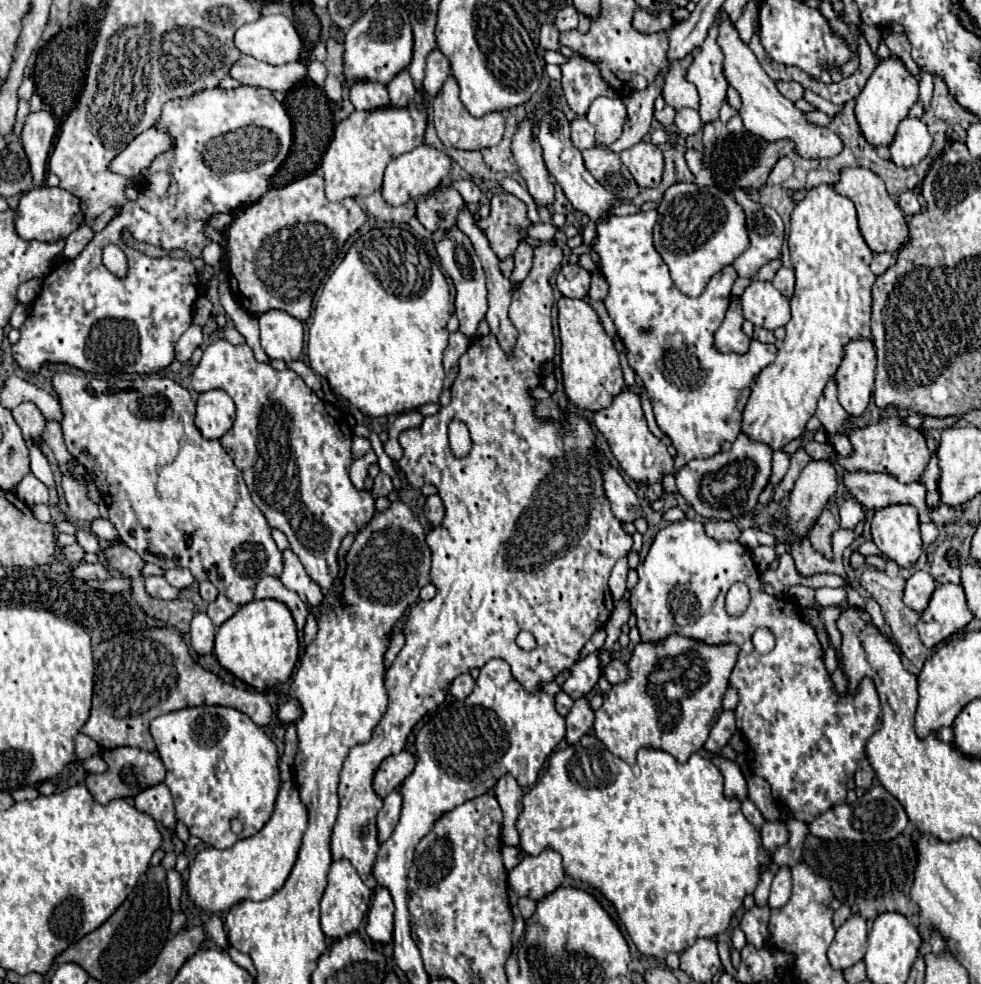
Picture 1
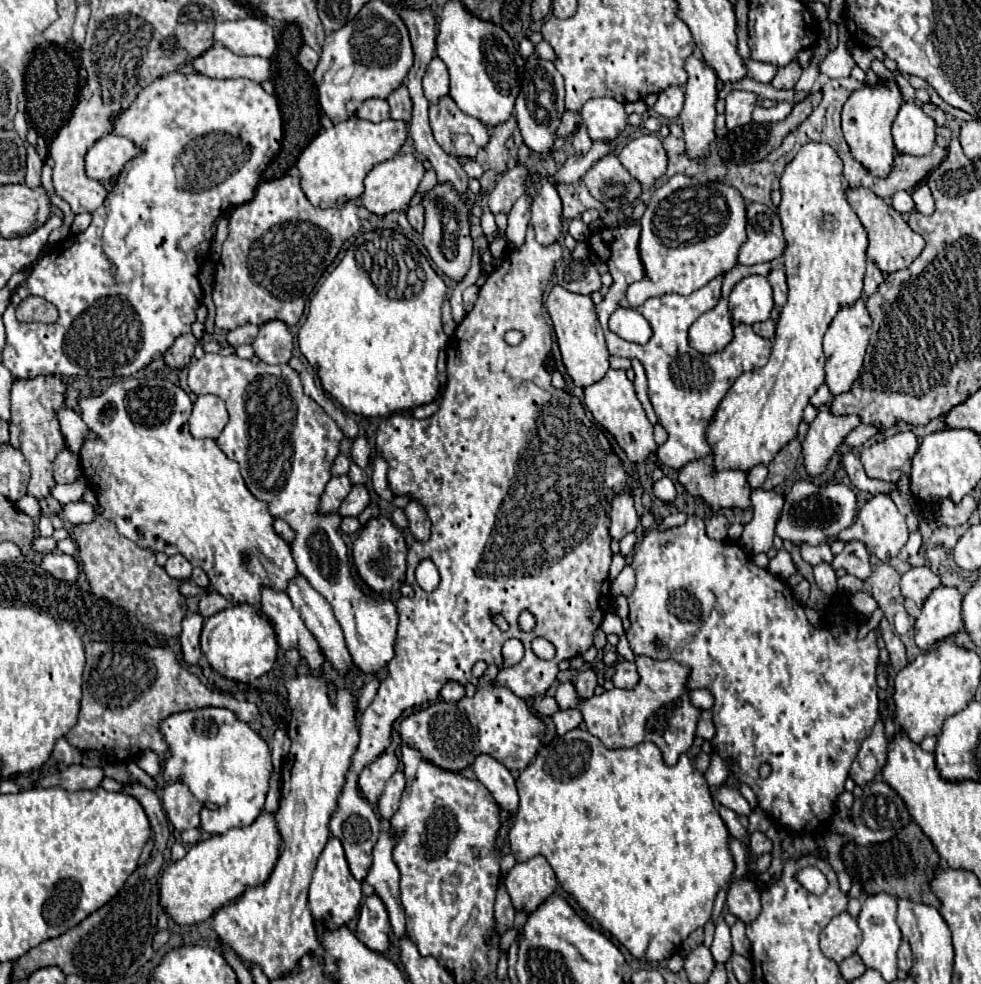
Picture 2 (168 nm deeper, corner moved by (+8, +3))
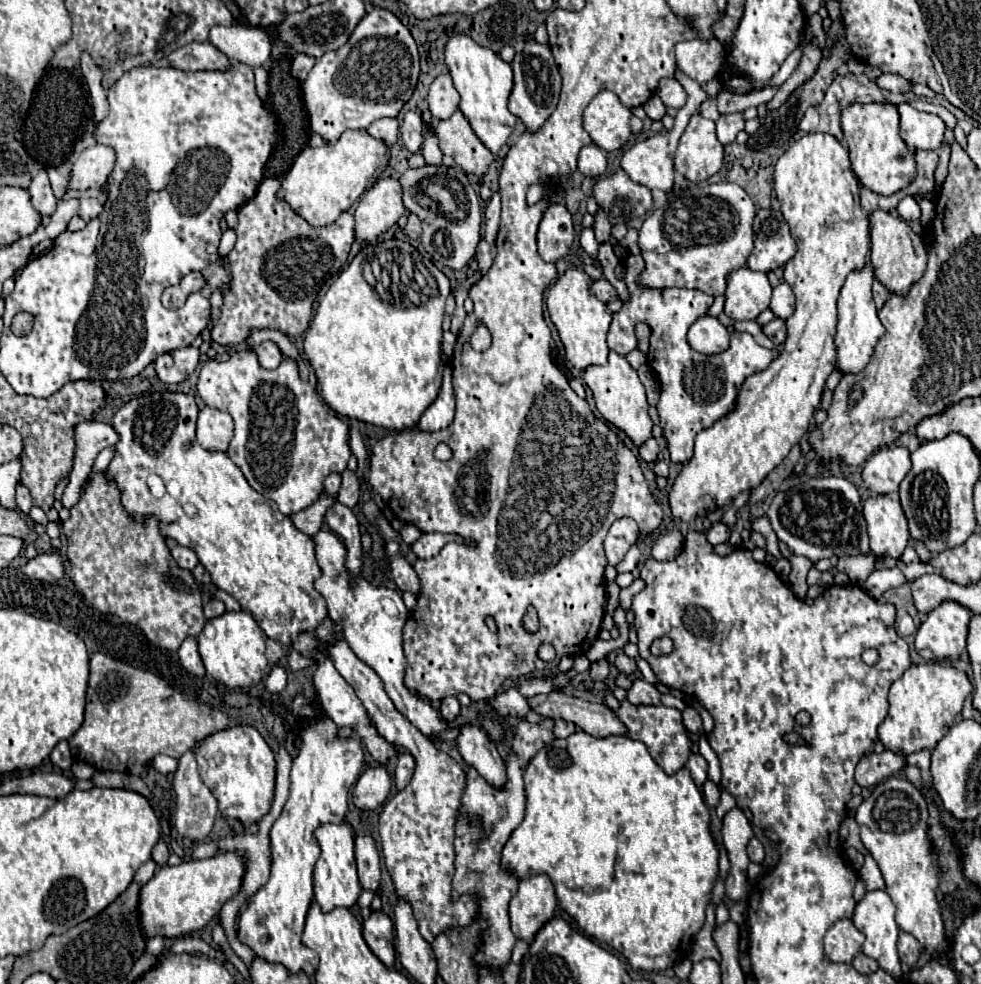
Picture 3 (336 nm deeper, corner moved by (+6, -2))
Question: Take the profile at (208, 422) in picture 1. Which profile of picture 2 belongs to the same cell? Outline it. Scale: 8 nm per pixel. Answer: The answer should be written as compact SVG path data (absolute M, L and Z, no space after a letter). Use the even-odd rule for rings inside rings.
M198 396L190 416L190 432L194 438L216 440L228 424L228 412L218 396Z

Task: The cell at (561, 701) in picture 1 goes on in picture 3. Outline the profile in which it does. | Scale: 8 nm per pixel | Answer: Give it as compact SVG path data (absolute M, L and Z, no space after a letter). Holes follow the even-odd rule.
M518 689L504 691L492 701L492 705L498 711L498 715L516 715L526 719L526 715L530 713L530 703Z

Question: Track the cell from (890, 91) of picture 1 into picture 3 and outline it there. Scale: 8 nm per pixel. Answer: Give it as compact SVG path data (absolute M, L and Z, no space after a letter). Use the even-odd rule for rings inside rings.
M854 103L842 111L842 131L848 141L852 169L862 185L880 195L892 195L914 179L914 155L898 133L898 119L898 109L888 103Z

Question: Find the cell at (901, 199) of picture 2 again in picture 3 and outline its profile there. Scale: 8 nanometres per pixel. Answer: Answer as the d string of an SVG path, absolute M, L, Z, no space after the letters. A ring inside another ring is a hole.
M904 197L898 207L896 207L898 215L904 219L904 221L918 221L920 219L920 207L916 203L914 197Z

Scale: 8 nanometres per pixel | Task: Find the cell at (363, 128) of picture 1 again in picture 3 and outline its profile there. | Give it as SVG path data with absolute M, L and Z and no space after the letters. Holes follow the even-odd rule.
M350 129L332 145L304 149L286 173L278 197L290 203L290 207L294 207L294 211L298 211L310 225L330 225L384 173L388 161L390 147L382 139L372 137L368 131Z

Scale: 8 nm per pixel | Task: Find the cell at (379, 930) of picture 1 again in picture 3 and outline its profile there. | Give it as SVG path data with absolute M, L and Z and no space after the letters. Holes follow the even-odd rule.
M372 911L362 925L362 935L370 951L386 963L386 967L394 965L394 923L384 911Z

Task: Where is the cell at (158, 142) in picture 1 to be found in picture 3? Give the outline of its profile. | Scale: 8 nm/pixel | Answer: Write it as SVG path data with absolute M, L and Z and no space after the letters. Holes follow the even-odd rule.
M90 145L72 165L72 175L68 181L68 189L86 191L86 189L102 189L116 165L116 151L106 145Z

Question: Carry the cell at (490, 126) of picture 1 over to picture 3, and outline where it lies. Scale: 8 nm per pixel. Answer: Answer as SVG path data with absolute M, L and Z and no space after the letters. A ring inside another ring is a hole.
M454 111L450 119L438 121L436 135L440 139L440 151L454 157L456 165L474 175L484 175L494 163L490 149L476 137L462 111Z

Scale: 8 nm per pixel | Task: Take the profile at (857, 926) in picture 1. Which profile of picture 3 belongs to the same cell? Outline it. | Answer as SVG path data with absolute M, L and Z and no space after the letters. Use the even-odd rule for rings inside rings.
M850 919L834 923L824 935L824 953L834 963L850 963L856 953L862 951L864 935L854 927Z

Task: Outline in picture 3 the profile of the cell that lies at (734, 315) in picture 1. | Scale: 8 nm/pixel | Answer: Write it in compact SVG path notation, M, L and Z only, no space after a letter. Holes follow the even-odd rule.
M716 317L698 319L688 331L688 343L704 355L718 355L728 349L728 331Z

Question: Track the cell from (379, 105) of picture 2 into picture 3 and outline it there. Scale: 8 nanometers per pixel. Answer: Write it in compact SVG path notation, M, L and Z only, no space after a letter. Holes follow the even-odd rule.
M384 117L374 121L368 129L366 129L372 137L386 141L388 145L394 145L398 141L398 119L396 117Z

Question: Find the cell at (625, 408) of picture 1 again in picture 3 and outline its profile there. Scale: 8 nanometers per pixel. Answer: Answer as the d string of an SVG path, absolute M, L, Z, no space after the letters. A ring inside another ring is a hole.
M612 351L608 355L606 367L588 367L584 371L584 381L592 389L596 409L600 411L600 415L606 421L610 421L612 425L616 425L620 431L624 431L632 439L632 443L636 447L644 445L652 437L654 423L652 423L652 419L648 415L648 403L646 403L646 395L644 395L644 385L640 383L636 371L630 367L626 357L622 357L616 351Z

